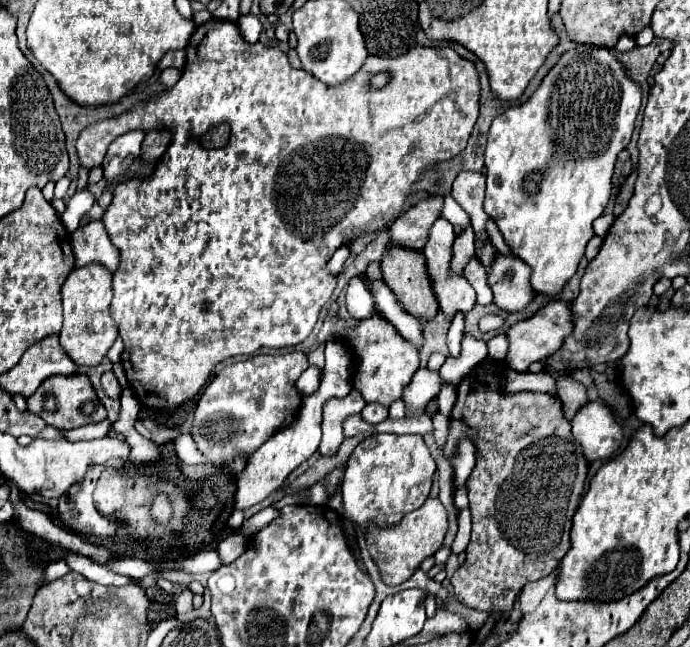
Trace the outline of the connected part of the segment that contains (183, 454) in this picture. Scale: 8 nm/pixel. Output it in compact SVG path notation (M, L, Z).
M181 433L173 439L173 445L175 445L175 451L177 451L177 457L183 461L183 463L205 463L203 455L197 451L191 435L187 433Z

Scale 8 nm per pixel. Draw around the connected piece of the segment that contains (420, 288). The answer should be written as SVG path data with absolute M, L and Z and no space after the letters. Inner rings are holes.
M391 245L381 259L381 271L383 281L389 285L389 289L395 293L395 297L401 301L401 305L415 315L417 319L431 319L435 317L439 303L435 301L435 291L431 289L431 279L427 277L427 263L423 261L423 253L417 249L407 249L401 245Z

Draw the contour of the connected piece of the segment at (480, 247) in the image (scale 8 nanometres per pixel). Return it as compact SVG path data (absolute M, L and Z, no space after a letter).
M475 242L475 255L485 269L490 268L496 253L495 247L488 243Z

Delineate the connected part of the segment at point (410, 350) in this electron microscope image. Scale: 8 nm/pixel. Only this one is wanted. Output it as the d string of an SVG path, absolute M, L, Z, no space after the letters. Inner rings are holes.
M373 313L369 319L361 319L357 325L347 329L345 343L349 351L355 355L355 370L352 383L357 391L361 391L367 403L375 401L389 407L393 401L401 397L403 387L411 381L413 373L419 369L419 353L417 349L399 335L393 323L389 323L379 313Z

